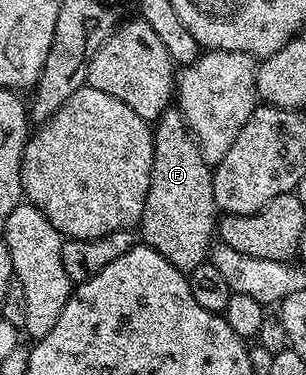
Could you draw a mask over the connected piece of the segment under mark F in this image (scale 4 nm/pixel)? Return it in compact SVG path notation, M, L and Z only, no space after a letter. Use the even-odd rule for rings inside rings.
M169 110L160 115L152 128L152 173L150 174L149 193L146 194L144 213L138 223L139 239L148 247L158 250L179 272L189 273L209 259L208 247L214 244L214 233L218 228L218 209L214 202L212 185L213 169L204 161L200 145L188 130L184 115L178 110Z

